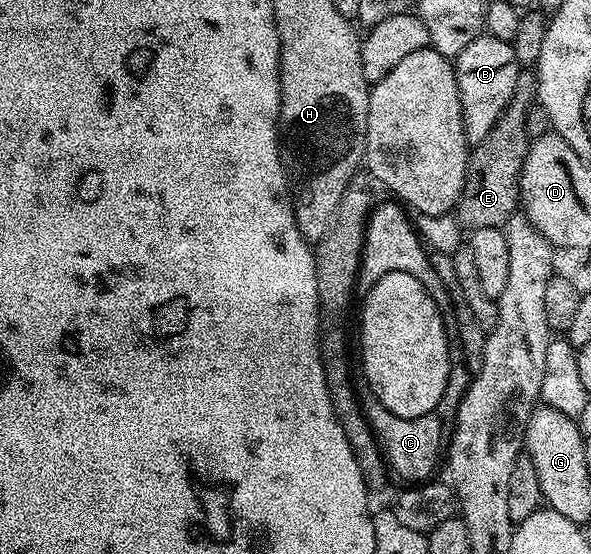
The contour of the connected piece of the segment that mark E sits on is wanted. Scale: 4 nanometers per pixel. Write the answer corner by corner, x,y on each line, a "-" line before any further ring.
514,98
505,108
493,132
469,152
465,184
455,208
458,223
465,229
504,228
509,218
518,210
521,190
521,170
531,142
525,128
527,103

